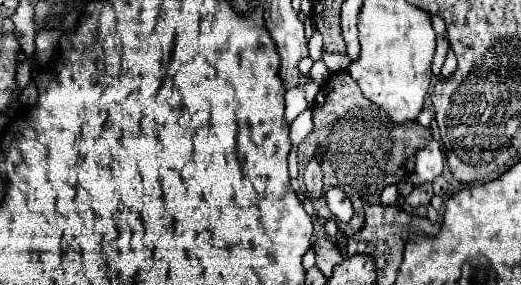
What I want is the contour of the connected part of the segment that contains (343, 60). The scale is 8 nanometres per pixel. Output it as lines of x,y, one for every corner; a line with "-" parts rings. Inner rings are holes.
322,51
322,60
329,69
333,69
333,72
345,71
350,65
351,61
347,55
329,54
326,51

